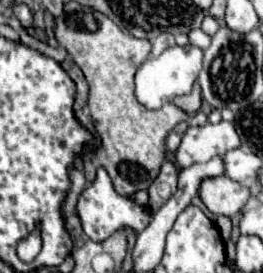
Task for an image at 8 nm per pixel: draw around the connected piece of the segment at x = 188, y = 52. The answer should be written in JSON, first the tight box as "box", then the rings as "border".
{"box":[135,46,203,110],"border":[[[173,46],[167,48],[161,56],[149,58],[143,62],[143,66],[135,74],[135,86],[137,86],[137,100],[151,110],[161,108],[165,102],[171,102],[175,96],[185,96],[191,92],[199,70],[203,68],[203,52],[197,46]]]}

